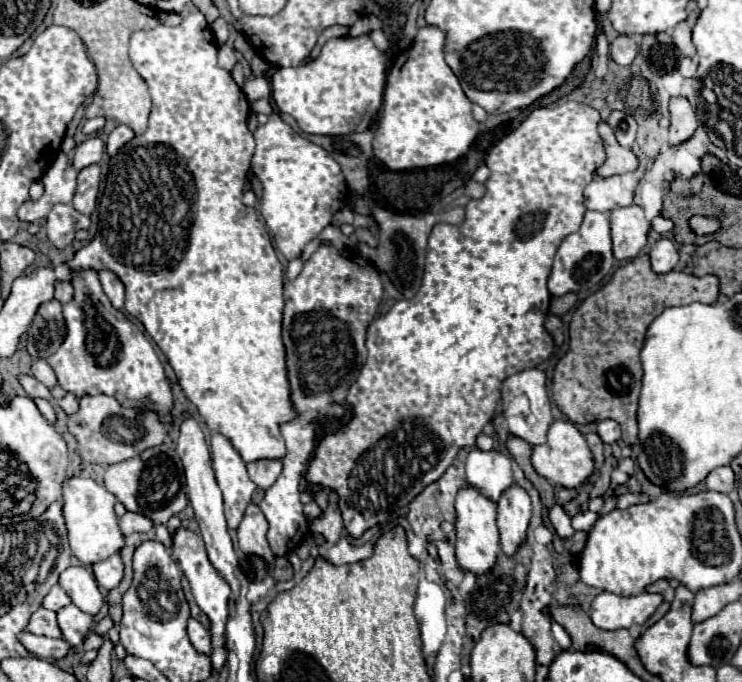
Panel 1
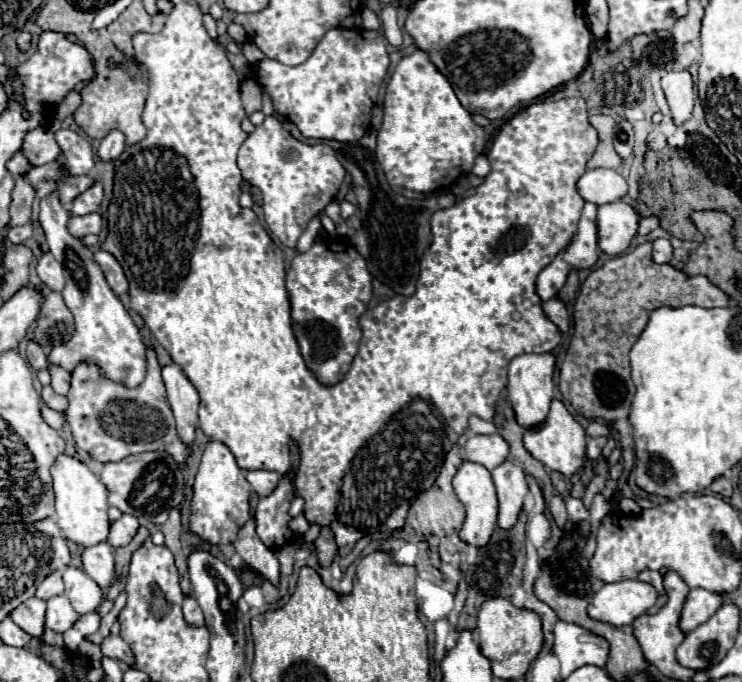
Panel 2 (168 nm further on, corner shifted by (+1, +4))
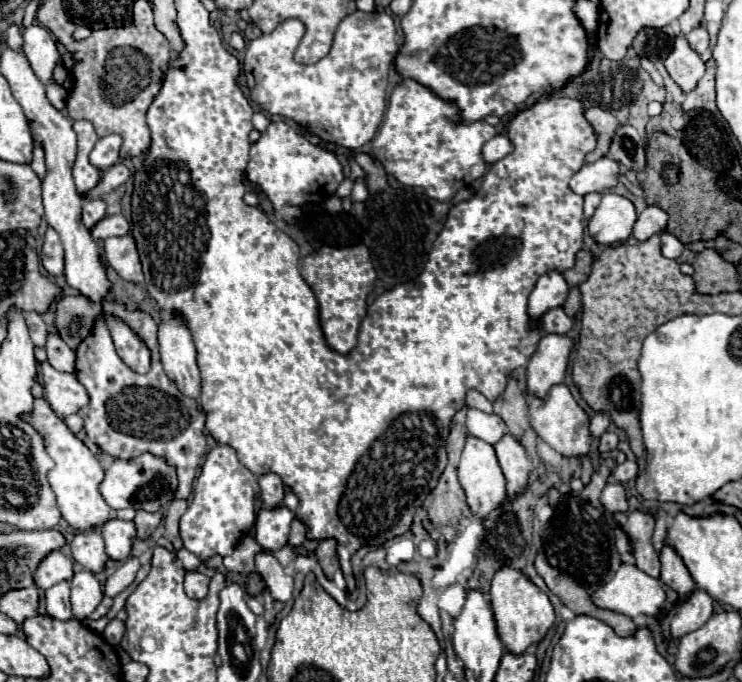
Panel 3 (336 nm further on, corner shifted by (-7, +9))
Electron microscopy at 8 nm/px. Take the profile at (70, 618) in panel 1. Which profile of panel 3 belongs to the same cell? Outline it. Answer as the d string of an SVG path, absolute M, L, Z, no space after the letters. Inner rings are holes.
M69 582L55 584L53 588L45 590L45 606L47 614L57 620L71 620L71 594L69 594Z

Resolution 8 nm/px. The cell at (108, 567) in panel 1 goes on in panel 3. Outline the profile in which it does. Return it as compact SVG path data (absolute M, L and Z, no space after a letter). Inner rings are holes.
M97 530L79 532L71 542L71 552L73 552L75 562L79 562L83 568L91 570L93 574L103 572L105 564L109 560L109 556L105 552L103 536Z

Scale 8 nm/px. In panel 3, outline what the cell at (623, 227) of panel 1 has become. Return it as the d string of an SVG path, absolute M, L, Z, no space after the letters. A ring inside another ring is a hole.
M605 192L587 228L595 242L609 246L625 242L633 232L635 220L637 212L629 198L615 192Z

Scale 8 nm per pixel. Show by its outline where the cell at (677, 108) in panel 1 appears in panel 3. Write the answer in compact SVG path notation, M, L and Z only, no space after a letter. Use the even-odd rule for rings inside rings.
M677 38L673 52L669 54L669 58L665 60L665 68L669 72L669 76L673 78L673 82L687 94L691 92L699 80L705 76L705 64L699 58L697 52L691 50L691 46L687 44L685 38Z

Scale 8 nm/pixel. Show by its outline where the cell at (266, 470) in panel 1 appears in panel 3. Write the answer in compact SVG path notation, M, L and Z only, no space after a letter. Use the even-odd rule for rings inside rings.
M267 472L259 476L259 486L261 486L261 500L265 508L275 508L283 502L285 496L285 484L281 480L281 476Z

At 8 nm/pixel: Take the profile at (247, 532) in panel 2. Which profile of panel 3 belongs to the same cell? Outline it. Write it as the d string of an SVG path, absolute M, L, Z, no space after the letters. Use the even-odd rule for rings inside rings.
M259 552L255 556L255 562L257 562L257 572L263 576L271 596L275 600L287 602L293 594L293 578L285 574L279 560L269 552Z

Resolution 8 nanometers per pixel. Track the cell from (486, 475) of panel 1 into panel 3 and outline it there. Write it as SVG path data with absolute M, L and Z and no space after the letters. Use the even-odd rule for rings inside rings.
M467 408L467 430L469 436L485 440L487 444L497 444L509 432L497 414L477 412L475 408Z

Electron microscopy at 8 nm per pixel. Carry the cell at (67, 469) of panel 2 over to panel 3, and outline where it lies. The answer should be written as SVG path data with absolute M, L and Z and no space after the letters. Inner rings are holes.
M35 398L35 410L25 420L29 420L45 436L47 452L55 460L55 468L49 472L49 484L57 496L57 508L61 516L69 522L71 528L79 532L103 526L111 518L111 508L99 492L99 484L105 478L99 460L89 452L89 448L79 438L75 438L73 432L69 432L65 422L57 418L57 414L49 408L49 404L43 398Z

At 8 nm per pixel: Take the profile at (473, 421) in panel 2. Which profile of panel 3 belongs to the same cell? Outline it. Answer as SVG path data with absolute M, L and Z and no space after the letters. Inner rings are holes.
M471 390L471 392L467 394L467 406L469 406L469 408L477 408L477 410L487 412L487 414L493 412L493 404L491 404L481 392L477 392L477 390Z

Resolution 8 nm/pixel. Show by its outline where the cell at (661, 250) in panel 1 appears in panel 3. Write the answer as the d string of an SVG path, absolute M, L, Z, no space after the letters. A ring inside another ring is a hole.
M661 232L661 254L665 258L679 258L683 250L685 250L685 246L673 234Z

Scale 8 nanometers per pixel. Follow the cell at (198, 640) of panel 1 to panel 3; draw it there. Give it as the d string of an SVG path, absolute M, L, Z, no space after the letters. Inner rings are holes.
M187 572L185 574L185 592L193 600L203 600L209 594L209 578L199 572Z

